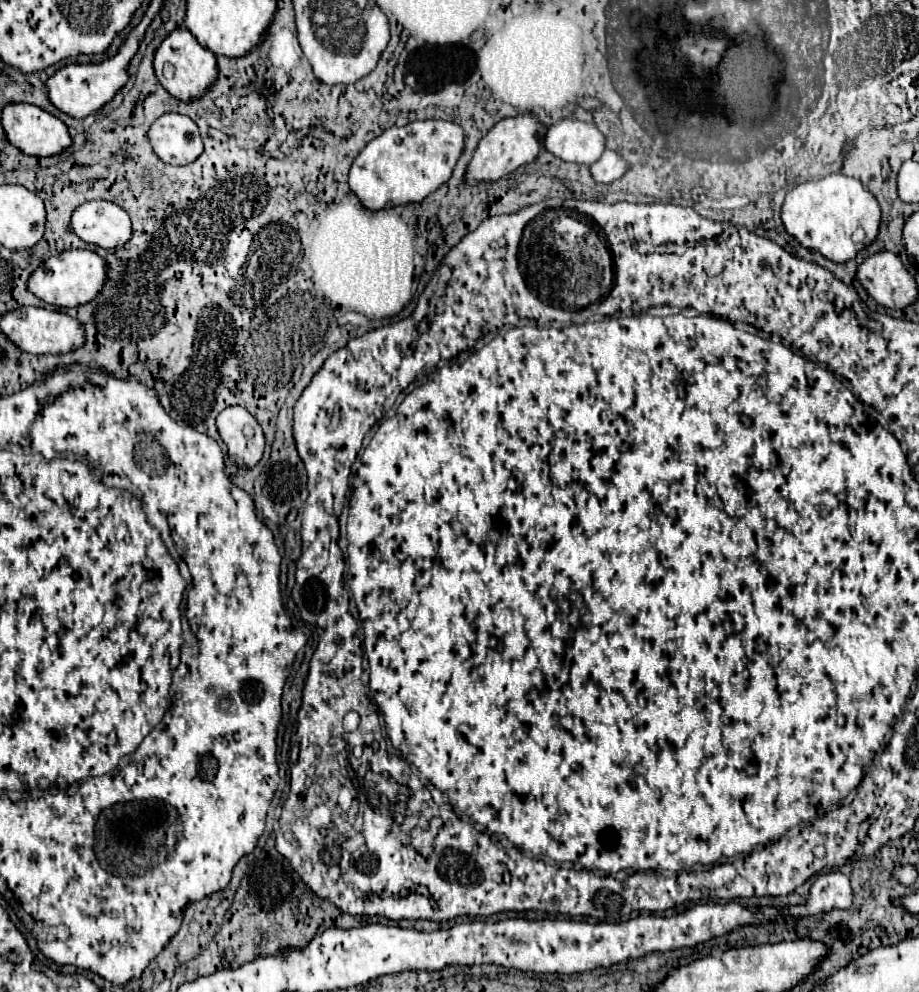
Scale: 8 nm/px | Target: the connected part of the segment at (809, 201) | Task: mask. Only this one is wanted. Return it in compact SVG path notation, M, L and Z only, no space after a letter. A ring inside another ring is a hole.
M832 173L818 181L806 181L796 185L786 193L780 219L788 235L792 235L802 247L820 251L826 259L834 263L846 263L856 257L856 253L876 239L880 223L880 205L874 195L864 189L864 185L840 173ZM862 229L864 239L854 241L854 231Z

